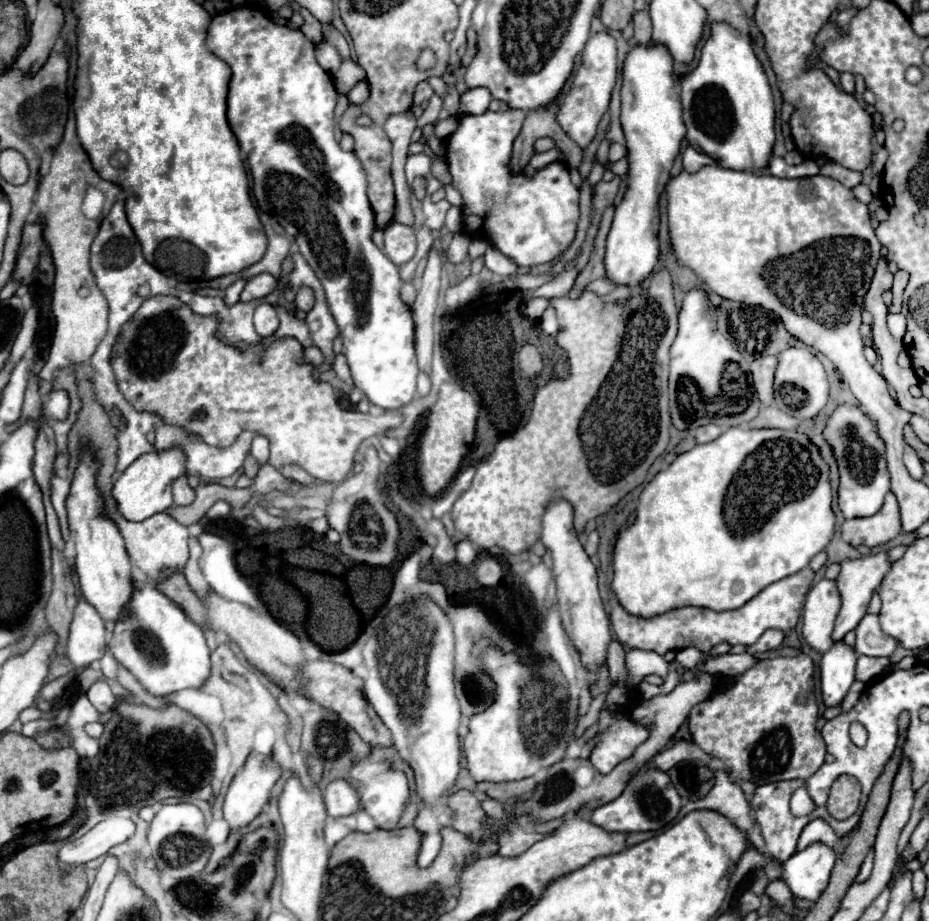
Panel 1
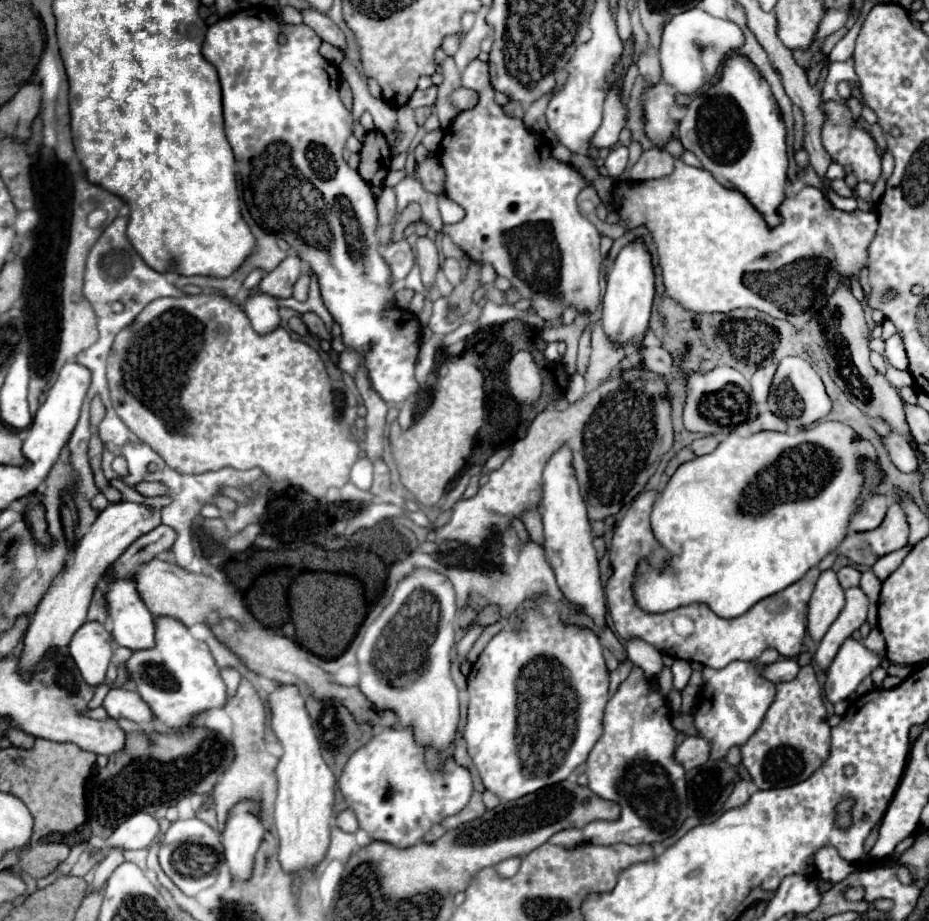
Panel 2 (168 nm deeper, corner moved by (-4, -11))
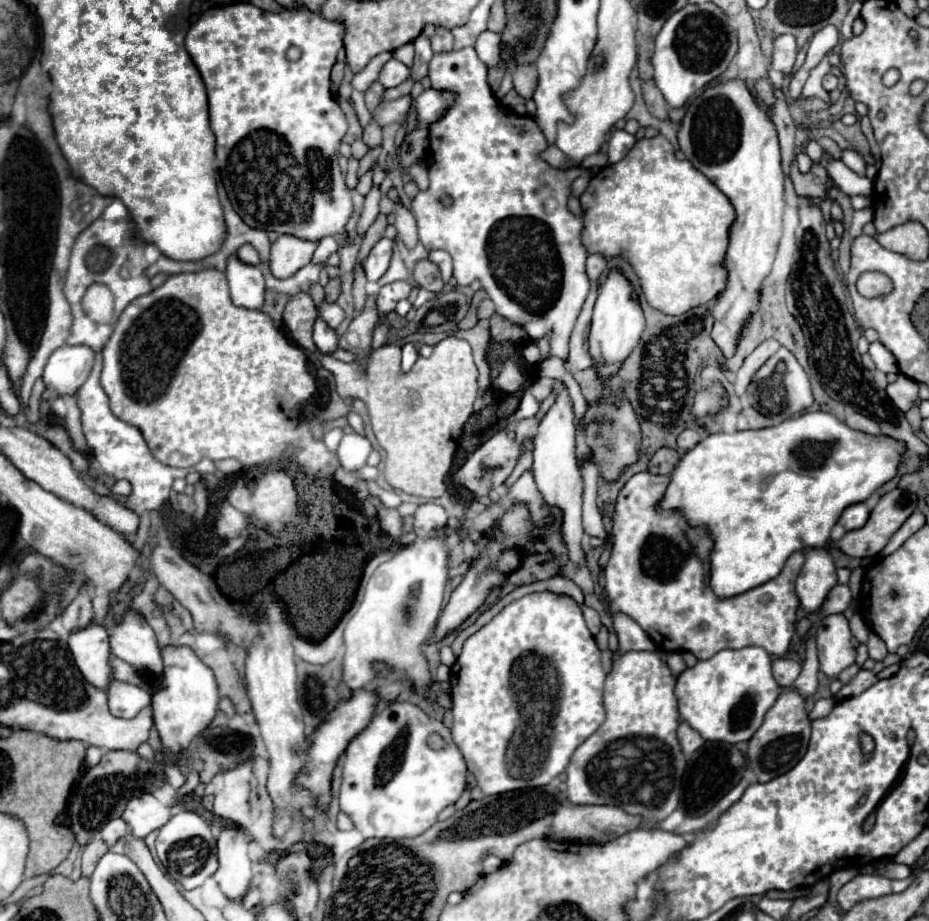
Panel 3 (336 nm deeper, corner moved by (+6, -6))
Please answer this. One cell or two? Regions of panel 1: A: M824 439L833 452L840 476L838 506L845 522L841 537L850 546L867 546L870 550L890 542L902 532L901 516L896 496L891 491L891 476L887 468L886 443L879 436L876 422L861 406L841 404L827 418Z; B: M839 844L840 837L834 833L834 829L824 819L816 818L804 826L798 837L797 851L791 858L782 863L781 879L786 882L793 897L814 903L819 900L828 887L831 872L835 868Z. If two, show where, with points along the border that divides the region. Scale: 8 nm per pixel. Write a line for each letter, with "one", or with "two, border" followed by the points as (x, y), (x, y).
A: two, border (891, 491), (884, 497), (883, 502), (872, 515), (845, 519)
B: two, border (837, 847), (822, 841), (812, 841), (797, 851)

